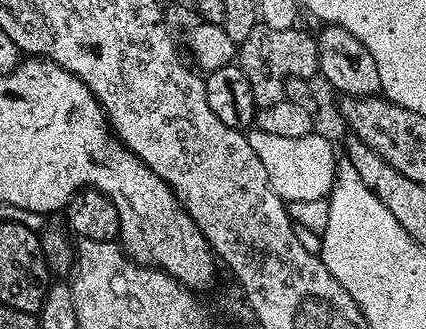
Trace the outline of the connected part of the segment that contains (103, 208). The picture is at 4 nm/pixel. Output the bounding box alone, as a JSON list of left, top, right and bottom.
[46,185,160,273]

